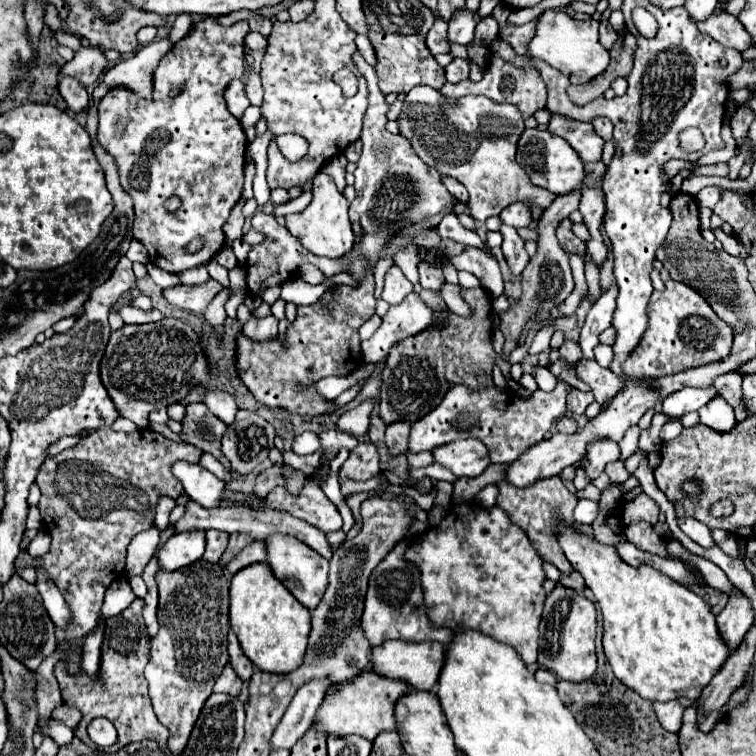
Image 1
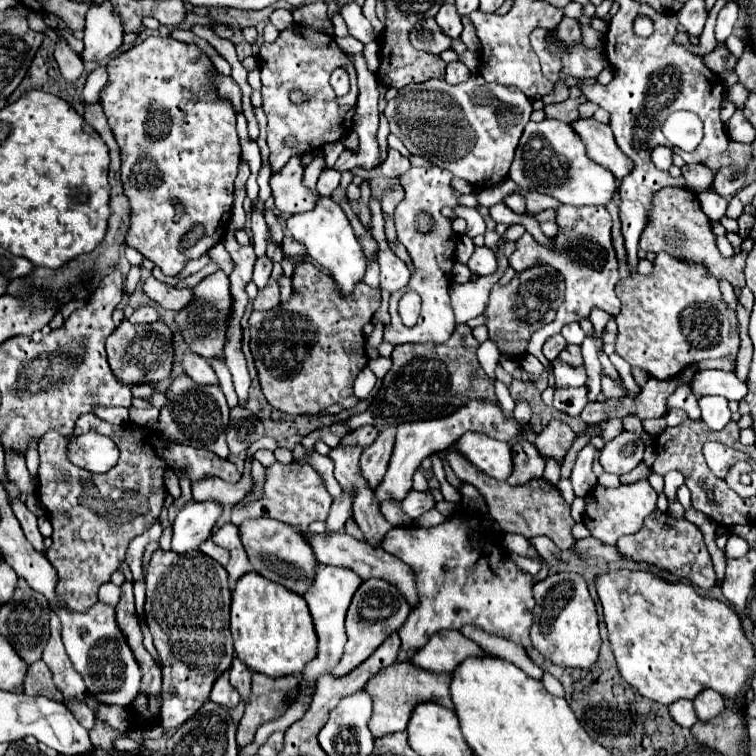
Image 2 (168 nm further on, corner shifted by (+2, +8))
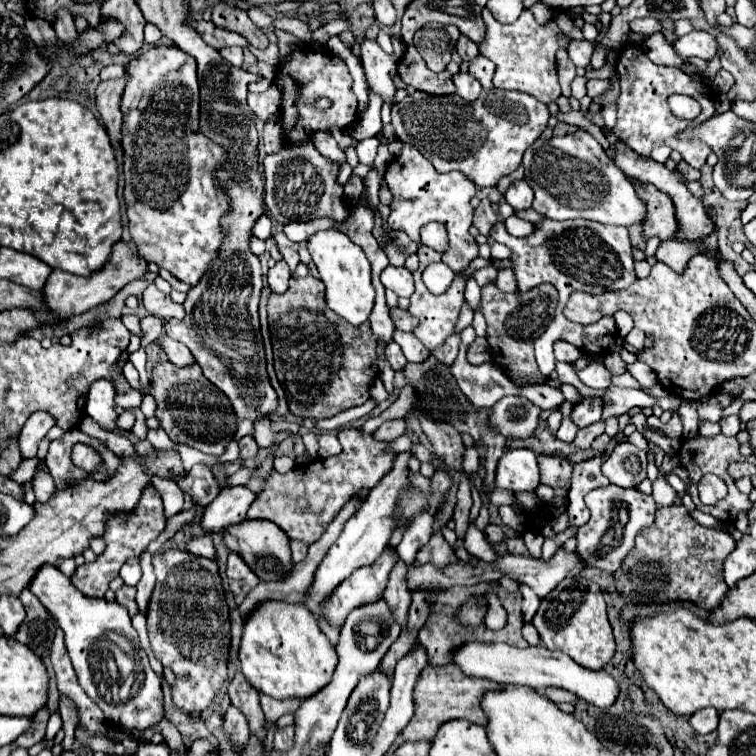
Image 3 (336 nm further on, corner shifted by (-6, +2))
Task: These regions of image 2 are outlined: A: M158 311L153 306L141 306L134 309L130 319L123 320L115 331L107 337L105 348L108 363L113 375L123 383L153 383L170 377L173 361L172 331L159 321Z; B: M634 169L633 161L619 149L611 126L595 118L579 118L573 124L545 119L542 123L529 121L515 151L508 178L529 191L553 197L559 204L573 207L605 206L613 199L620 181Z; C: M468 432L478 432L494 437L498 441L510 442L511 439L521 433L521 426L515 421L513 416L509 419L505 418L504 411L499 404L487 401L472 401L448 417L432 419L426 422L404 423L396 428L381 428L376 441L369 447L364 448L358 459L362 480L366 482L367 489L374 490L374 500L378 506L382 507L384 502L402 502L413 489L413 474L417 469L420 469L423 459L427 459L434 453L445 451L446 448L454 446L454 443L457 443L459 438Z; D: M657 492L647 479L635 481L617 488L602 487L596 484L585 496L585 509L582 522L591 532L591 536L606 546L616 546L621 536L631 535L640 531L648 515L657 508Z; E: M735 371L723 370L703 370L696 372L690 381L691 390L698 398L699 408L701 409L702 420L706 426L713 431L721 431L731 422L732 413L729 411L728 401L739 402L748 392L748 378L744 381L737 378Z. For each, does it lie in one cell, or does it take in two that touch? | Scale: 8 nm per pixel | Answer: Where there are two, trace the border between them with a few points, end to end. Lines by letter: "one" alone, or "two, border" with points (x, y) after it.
A: two, border (127, 320), (133, 325), (144, 325), (158, 320)
B: two, border (572, 124), (572, 128), (584, 145), (585, 152), (593, 160), (604, 166), (619, 182)
C: two, border (396, 428), (385, 472), (373, 489)
D: one
E: two, border (698, 398), (703, 395), (721, 395), (728, 400)

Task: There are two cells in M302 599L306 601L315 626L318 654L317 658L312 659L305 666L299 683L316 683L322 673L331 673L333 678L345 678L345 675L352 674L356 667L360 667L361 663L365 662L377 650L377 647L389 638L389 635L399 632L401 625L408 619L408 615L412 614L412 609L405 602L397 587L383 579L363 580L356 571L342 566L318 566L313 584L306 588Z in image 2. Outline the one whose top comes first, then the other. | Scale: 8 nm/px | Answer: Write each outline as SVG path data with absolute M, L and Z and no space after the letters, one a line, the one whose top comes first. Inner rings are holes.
M318 566L313 584L306 588L302 596L302 599L306 601L306 606L308 606L313 625L315 626L318 637L318 654L317 658L312 659L305 666L299 683L316 683L317 678L322 673L331 673L334 667L336 667L338 659L341 659L346 642L345 616L347 608L349 608L353 596L362 584L363 578L348 567Z
M383 579L363 580L363 584L357 589L349 608L347 608L346 642L341 659L338 659L336 667L331 672L333 678L345 678L345 675L352 674L356 667L360 667L361 663L365 662L377 650L377 647L380 647L381 643L389 638L389 635L400 631L401 625L405 623L410 614L412 614L412 609L405 602L397 587Z

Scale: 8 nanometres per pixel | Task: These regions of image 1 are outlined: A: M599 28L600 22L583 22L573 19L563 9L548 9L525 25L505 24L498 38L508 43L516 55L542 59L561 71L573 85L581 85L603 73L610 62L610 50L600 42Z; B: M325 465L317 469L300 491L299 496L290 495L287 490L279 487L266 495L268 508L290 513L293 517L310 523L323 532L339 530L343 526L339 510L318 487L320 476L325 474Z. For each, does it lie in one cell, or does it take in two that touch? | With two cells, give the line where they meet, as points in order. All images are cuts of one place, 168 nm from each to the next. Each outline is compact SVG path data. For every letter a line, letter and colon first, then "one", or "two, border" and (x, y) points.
A: two, border (536, 20), (533, 34), (526, 45), (527, 56)
B: one

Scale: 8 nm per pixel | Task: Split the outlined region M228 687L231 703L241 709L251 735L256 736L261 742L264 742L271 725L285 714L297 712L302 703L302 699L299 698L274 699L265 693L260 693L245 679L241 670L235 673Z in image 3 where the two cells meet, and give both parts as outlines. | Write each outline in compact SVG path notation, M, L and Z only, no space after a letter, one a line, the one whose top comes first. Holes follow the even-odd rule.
M241 670L235 673L235 677L228 687L228 697L231 703L244 713L251 735L264 742L266 738L266 732L264 732L265 716L260 705L259 690L250 685Z
M260 693L260 705L265 716L264 732L268 732L271 725L280 717L297 712L301 703L302 699L299 698L274 699L265 693Z

